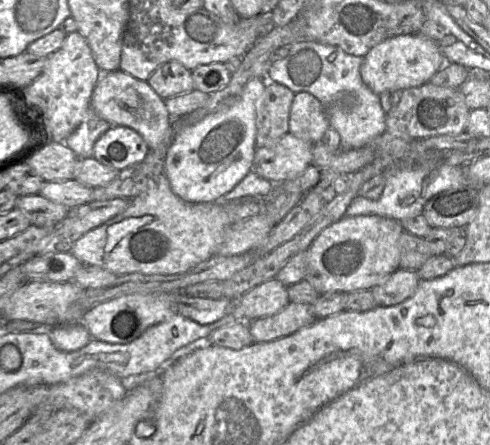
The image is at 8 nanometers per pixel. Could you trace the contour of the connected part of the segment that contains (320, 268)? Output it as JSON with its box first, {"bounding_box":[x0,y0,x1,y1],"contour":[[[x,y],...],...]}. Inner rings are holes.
{"bounding_box":[305,215,401,294],"contour":[[[379,215],[344,216],[324,228],[307,252],[305,279],[321,294],[371,289],[400,268],[401,223]]]}

